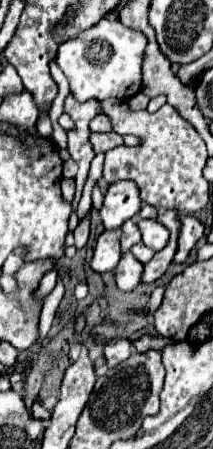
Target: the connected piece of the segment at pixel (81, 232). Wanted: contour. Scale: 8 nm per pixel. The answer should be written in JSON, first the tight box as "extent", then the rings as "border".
{"extent":[73,211,91,249],"border":[[[91,211],[79,221],[77,229],[73,231],[73,237],[75,237],[75,247],[81,249],[83,245],[87,245],[87,239],[89,239],[89,227],[91,227]]]}

